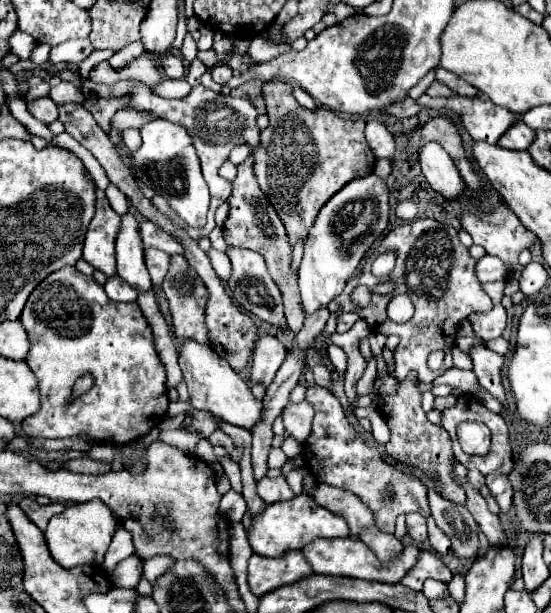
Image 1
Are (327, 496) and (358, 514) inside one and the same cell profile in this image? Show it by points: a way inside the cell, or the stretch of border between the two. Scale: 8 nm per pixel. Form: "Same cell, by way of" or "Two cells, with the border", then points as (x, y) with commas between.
Same cell, by way of (343, 505)

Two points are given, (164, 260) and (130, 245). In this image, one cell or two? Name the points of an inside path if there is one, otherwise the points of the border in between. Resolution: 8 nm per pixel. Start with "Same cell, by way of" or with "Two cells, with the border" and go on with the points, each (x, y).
Two cells, with the border (145, 249), (144, 259), (146, 262), (148, 273), (150, 274), (154, 286)

